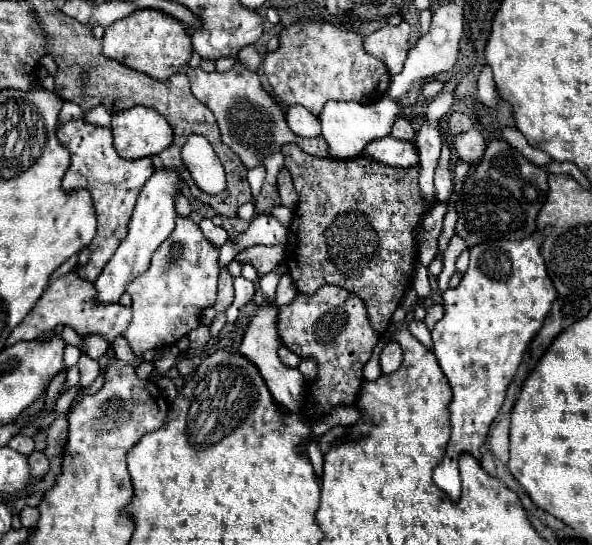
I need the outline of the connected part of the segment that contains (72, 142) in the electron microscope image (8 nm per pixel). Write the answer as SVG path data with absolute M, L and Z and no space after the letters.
M66 122L58 126L58 140L70 152L70 168L62 180L62 188L66 192L72 190L88 190L92 196L92 204L98 218L98 234L90 244L90 262L86 266L78 266L76 274L88 282L94 282L104 264L112 258L118 244L124 240L128 232L128 220L132 216L134 204L140 196L142 186L154 174L154 166L150 158L140 160L124 160L112 146L112 130L102 126L92 126L88 122Z

